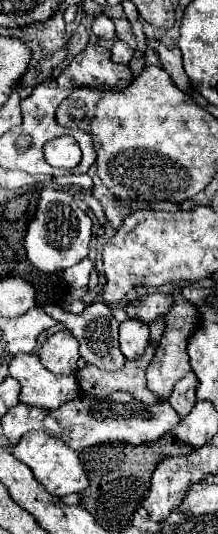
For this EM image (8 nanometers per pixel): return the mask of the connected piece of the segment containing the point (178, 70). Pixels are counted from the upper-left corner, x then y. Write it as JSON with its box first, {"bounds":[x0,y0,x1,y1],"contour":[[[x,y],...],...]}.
{"bounds":[155,42,189,92],"contour":[[[157,42],[155,50],[157,50],[157,54],[159,54],[161,62],[163,62],[163,68],[171,74],[173,82],[175,82],[183,92],[187,92],[187,88],[189,88],[189,78],[187,78],[187,74],[185,74],[185,70],[183,70],[183,60],[181,60],[179,48],[177,48],[177,46],[165,46],[165,44]]]}

